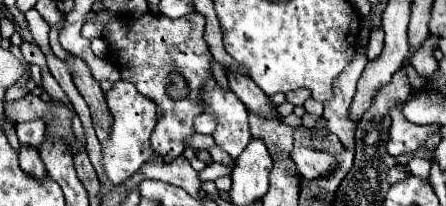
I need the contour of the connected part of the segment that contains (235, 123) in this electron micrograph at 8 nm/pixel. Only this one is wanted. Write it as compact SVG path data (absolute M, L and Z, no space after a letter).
M216 82L206 84L202 100L206 104L204 112L212 112L218 118L218 126L212 134L216 144L236 160L252 138L248 128L246 106L230 90L220 90Z

